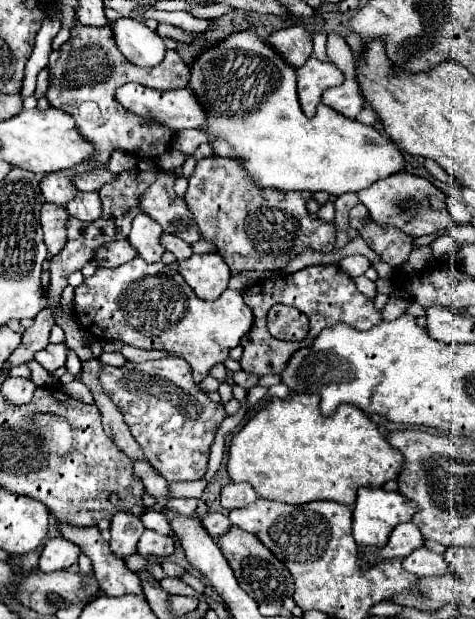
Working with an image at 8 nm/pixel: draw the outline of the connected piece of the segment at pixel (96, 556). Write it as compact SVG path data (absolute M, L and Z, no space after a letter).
M59 524L59 528L67 540L77 544L91 558L93 572L105 596L125 596L125 594L143 596L141 580L125 566L121 558L117 558L109 550L109 544L101 540L101 534L95 526L73 528L67 524Z

